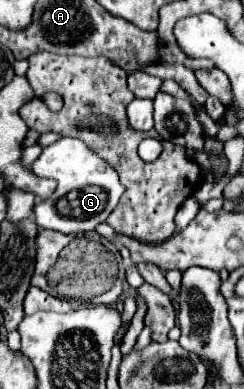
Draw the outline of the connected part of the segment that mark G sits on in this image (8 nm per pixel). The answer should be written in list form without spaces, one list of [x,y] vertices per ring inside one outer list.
[[[61,137],[53,145],[45,147],[39,159],[31,165],[31,171],[37,177],[57,181],[55,193],[47,201],[35,205],[35,223],[43,229],[53,229],[65,235],[75,231],[93,231],[111,215],[119,203],[119,197],[125,193],[125,185],[121,185],[115,167],[101,159],[81,139],[73,137]]]

